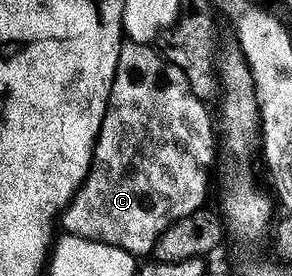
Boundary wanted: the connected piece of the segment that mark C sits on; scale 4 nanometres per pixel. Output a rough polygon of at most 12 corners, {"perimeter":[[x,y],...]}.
{"perimeter":[[125,40],[64,233],[151,254],[205,204],[209,106]]}

